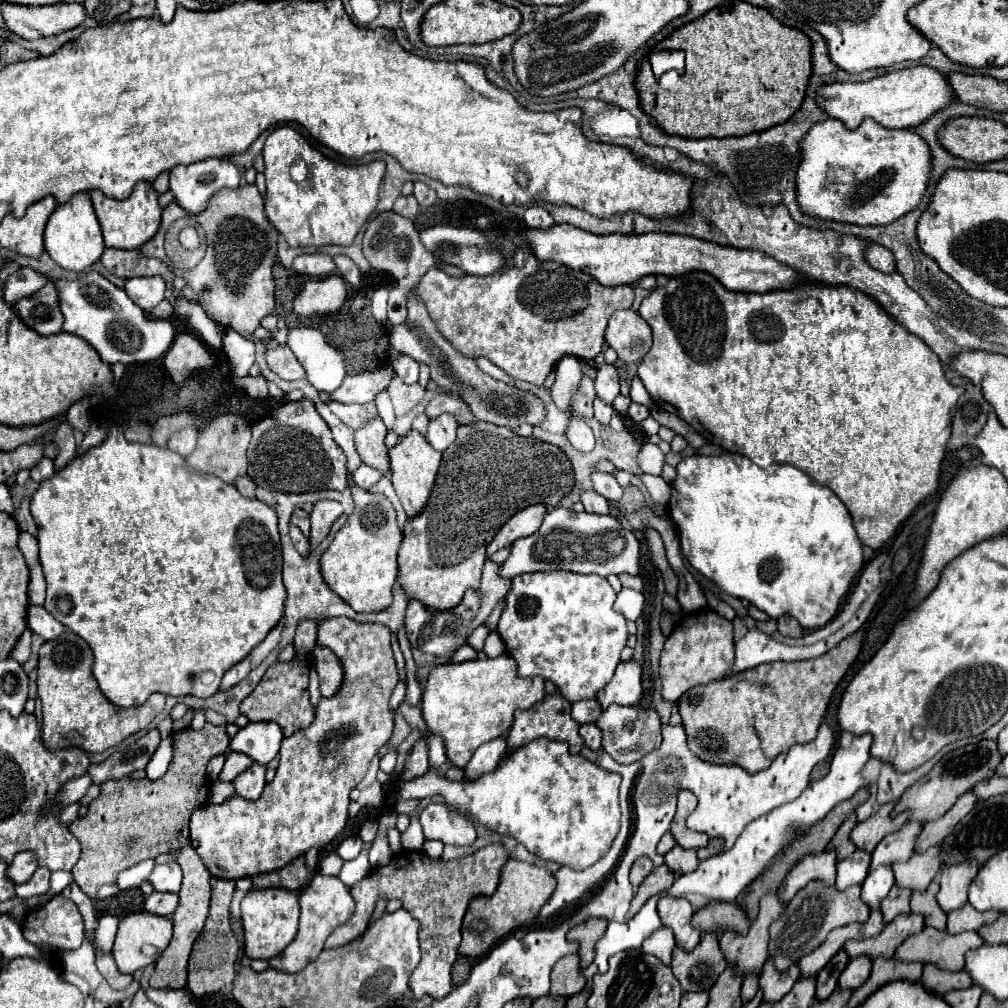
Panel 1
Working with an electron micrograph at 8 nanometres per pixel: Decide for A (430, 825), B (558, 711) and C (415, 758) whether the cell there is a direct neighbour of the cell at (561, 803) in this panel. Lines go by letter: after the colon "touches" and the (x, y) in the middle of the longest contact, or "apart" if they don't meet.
A: touches (456, 813)
B: touches (547, 738)
C: touches (420, 775)

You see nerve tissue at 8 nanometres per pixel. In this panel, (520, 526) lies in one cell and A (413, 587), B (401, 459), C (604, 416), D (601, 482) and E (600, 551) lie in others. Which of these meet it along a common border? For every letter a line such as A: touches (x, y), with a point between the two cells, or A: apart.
A: touches (510, 518)
B: apart
C: apart
D: apart
E: touches (534, 532)

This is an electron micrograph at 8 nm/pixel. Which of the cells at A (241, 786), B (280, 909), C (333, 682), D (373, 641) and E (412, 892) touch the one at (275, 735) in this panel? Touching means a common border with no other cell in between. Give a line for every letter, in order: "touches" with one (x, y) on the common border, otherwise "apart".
A: touches (260, 763)
B: apart
C: apart
D: touches (280, 745)
E: apart

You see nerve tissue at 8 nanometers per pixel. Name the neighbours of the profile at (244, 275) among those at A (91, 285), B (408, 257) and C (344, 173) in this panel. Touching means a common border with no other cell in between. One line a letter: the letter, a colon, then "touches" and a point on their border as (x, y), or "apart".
A: apart
B: apart
C: touches (267, 217)

